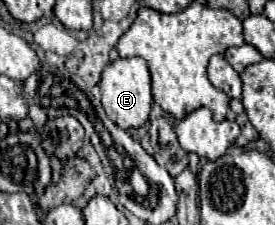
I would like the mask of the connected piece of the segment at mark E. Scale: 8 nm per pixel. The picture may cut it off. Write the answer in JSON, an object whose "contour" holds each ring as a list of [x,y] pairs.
{"contour":[[[126,57],[108,63],[106,69],[102,71],[102,79],[98,85],[102,91],[102,105],[106,109],[106,115],[120,129],[138,129],[148,121],[150,105],[152,105],[150,71],[148,71],[148,63],[142,57]]]}

